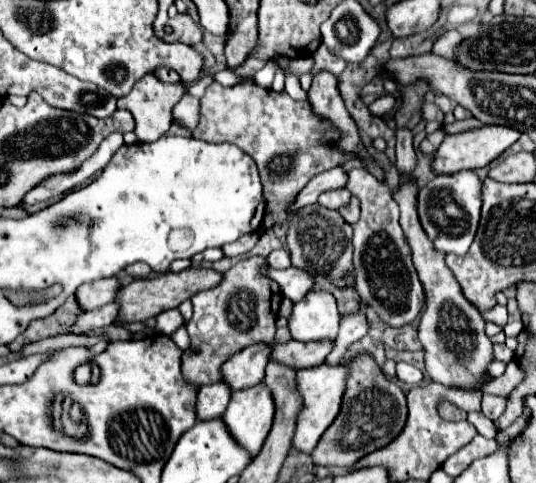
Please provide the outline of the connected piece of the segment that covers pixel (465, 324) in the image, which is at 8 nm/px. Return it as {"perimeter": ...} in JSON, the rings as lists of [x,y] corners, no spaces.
{"perimeter":[[[401,179],[393,199],[401,207],[401,227],[413,251],[413,263],[427,295],[427,309],[419,321],[419,341],[425,349],[425,369],[431,381],[447,387],[461,389],[483,389],[487,383],[487,367],[493,361],[493,345],[485,335],[485,321],[477,307],[469,303],[461,291],[461,285],[445,265],[445,255],[433,249],[431,239],[425,235],[417,215],[417,193],[419,185],[411,179]]]}

